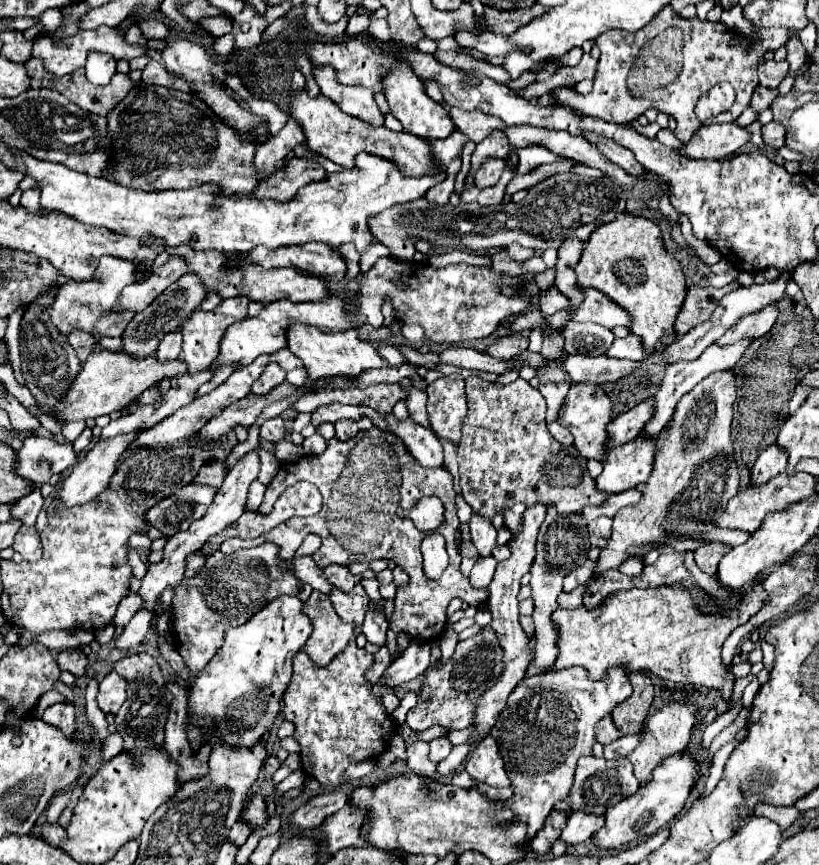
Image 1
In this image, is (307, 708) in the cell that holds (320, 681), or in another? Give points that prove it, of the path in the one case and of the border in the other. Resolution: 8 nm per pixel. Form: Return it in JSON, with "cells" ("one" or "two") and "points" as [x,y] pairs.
{"cells":"one","points":[[308,694]]}

